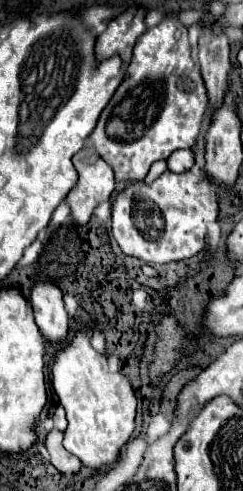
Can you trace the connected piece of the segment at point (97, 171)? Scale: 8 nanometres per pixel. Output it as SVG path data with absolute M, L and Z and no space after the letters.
M92 149L78 151L74 155L74 167L78 171L78 183L68 193L68 203L72 207L72 217L76 223L86 223L94 207L108 201L116 189L112 167L96 155Z

